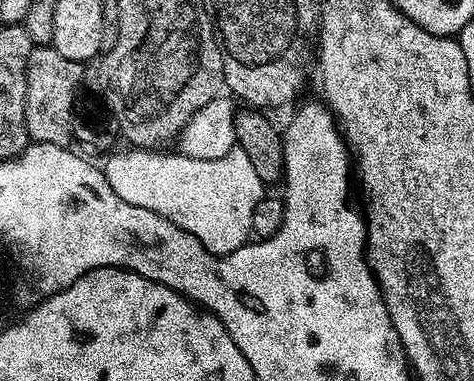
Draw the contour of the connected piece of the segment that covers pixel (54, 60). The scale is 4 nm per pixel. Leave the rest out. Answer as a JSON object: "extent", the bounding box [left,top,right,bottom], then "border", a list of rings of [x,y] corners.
{"extent":[26,45,86,146],"border":[[[39,45],[30,52],[26,68],[26,126],[31,142],[69,146],[74,141],[74,104],[86,69],[83,62],[67,59],[49,45]]]}

